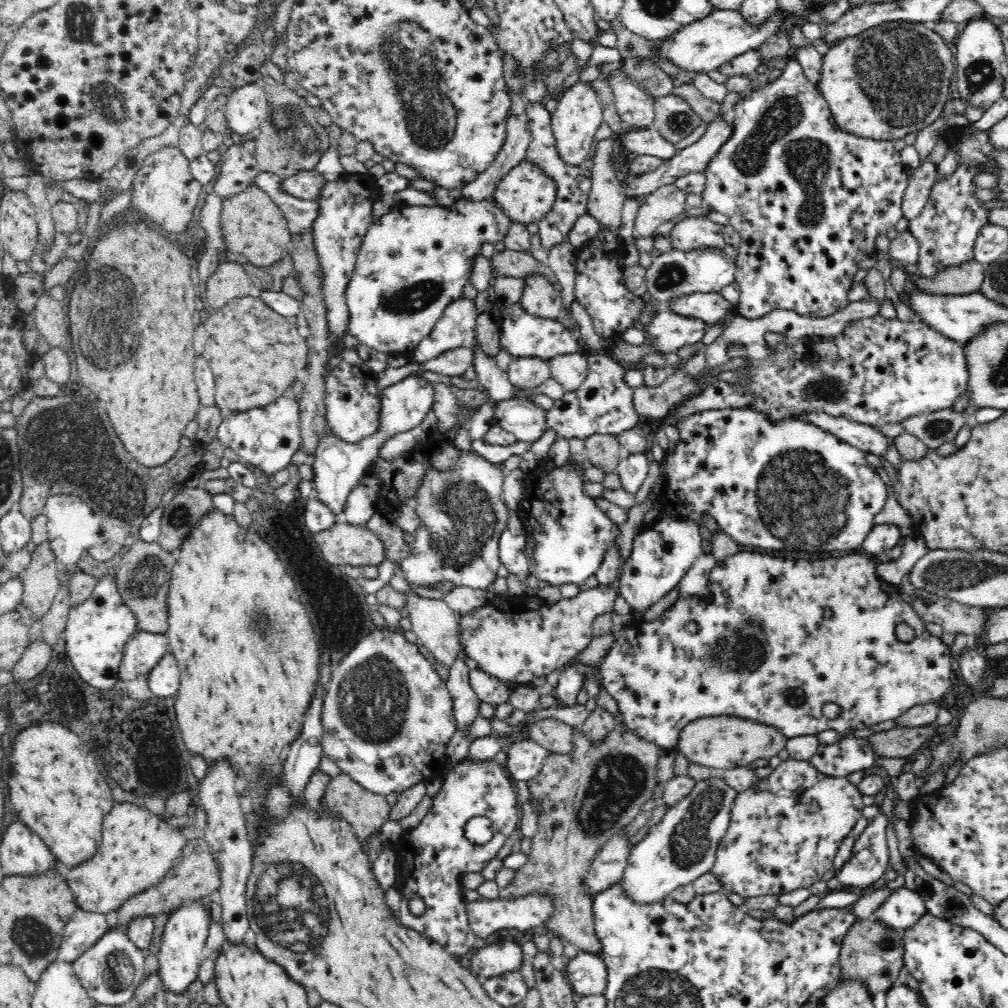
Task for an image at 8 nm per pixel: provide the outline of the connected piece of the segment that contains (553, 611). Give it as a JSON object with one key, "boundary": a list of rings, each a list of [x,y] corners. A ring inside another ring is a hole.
{"boundary":[[[598,585],[596,588],[580,591],[572,598],[564,598],[554,604],[547,604],[532,596],[524,594],[519,601],[508,602],[508,610],[504,606],[484,605],[471,613],[461,615],[459,619],[459,636],[465,656],[476,660],[477,668],[484,673],[506,683],[531,685],[534,678],[547,676],[555,670],[562,670],[572,664],[575,658],[590,644],[595,637],[592,624],[596,616],[612,613],[614,600],[619,596],[615,585]]]}

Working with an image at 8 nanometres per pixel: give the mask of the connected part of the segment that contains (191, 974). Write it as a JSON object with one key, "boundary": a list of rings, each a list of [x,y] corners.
{"boundary":[[[191,902],[173,910],[168,922],[164,924],[163,938],[158,957],[158,975],[164,987],[172,993],[181,993],[198,979],[198,970],[204,956],[204,946],[208,940],[211,912],[206,910],[203,902]]]}

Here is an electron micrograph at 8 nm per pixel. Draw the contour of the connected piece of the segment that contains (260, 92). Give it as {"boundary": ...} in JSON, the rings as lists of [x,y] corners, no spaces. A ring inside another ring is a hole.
{"boundary":[[[262,82],[248,83],[228,91],[227,95],[225,117],[229,128],[244,137],[257,134],[270,115]]]}

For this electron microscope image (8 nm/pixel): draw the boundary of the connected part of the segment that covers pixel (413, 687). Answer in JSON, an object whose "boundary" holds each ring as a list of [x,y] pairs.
{"boundary":[[[380,628],[353,645],[332,667],[331,678],[323,699],[321,743],[342,773],[382,796],[444,777],[446,748],[457,728],[453,698],[415,643]]]}

